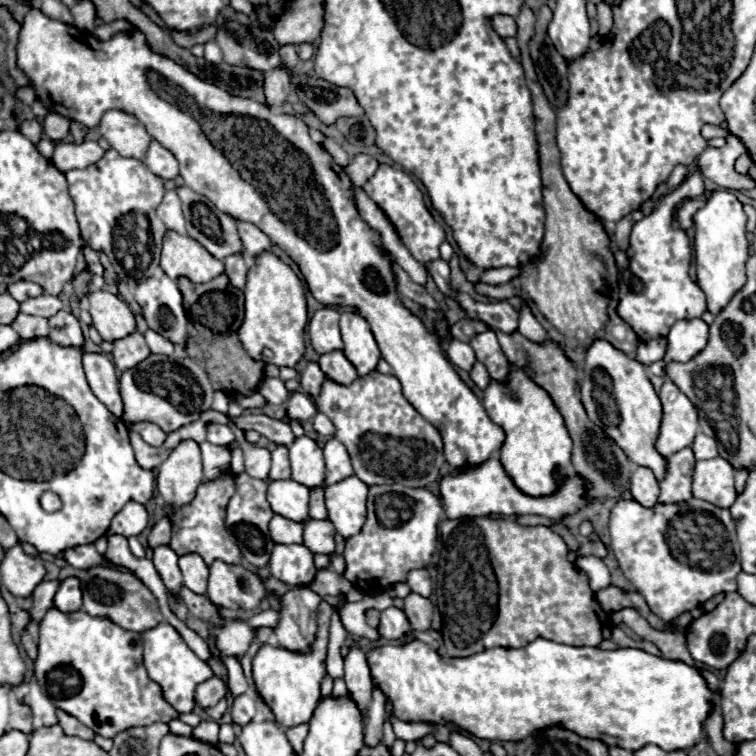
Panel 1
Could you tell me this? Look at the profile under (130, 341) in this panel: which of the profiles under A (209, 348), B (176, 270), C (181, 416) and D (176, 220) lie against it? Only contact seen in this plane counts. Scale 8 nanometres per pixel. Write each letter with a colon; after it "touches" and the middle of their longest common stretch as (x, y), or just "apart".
A: apart
B: apart
C: touches (136, 365)
D: apart

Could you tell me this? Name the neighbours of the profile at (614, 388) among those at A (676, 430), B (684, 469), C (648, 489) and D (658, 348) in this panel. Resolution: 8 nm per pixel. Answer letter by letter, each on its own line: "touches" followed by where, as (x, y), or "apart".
A: touches (659, 428)
B: touches (664, 470)
C: touches (651, 471)
D: touches (639, 360)

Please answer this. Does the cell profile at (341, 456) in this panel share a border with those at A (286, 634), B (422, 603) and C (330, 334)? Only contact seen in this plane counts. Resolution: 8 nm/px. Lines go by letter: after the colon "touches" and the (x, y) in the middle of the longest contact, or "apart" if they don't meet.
A: apart
B: apart
C: apart

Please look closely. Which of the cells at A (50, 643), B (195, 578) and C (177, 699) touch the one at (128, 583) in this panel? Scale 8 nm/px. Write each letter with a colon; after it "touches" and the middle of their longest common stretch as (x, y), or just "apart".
A: touches (111, 621)
B: apart
C: touches (152, 627)

